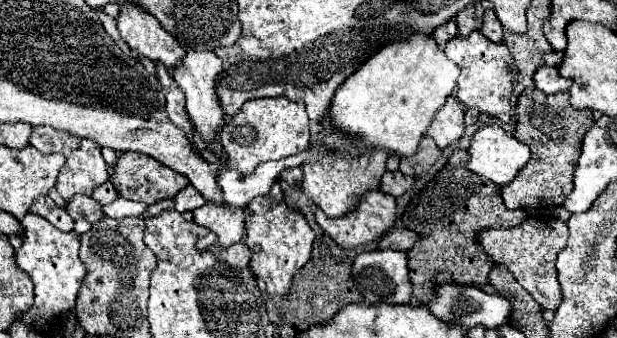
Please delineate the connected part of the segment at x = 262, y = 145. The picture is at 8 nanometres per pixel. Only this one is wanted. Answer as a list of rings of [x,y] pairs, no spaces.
[[[252,99],[232,117],[220,131],[222,147],[230,159],[230,165],[242,173],[254,173],[254,169],[272,159],[284,159],[292,153],[300,153],[310,145],[310,119],[304,109],[304,101],[288,99]]]

